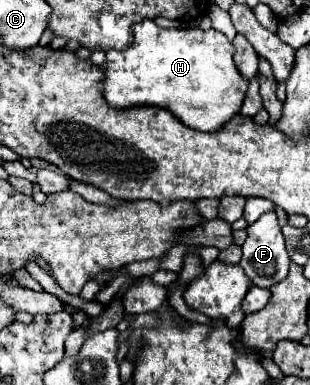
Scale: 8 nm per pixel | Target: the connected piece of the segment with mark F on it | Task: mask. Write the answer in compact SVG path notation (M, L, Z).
M267 211L259 221L255 221L253 225L247 227L247 241L243 243L243 257L241 257L239 265L245 269L245 275L249 277L249 281L253 285L269 289L287 277L289 263L291 263L291 259L289 259L287 249L285 249L285 239L281 233L277 213Z

